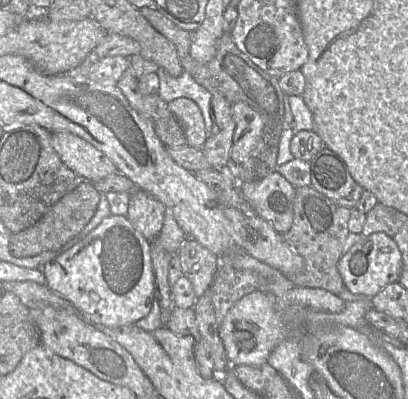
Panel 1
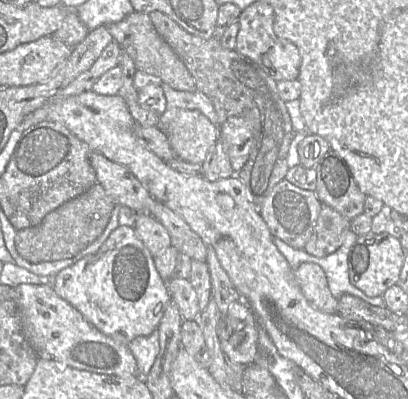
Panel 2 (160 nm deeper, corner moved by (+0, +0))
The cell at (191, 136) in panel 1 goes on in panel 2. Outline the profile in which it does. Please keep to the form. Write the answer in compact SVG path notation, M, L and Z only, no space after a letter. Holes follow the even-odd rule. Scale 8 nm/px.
M169 108L160 115L159 128L167 135L176 158L202 164L217 140L219 126L198 110Z

